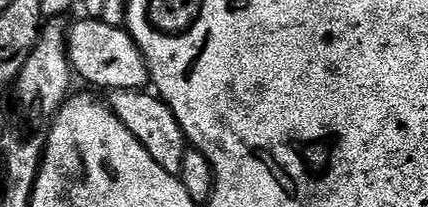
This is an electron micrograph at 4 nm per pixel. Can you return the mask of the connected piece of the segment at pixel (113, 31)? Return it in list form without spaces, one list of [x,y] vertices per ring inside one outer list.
[[[83,17],[68,28],[67,54],[74,74],[89,84],[115,92],[142,90],[150,82],[150,73],[140,49],[122,26],[115,27],[105,19]]]

